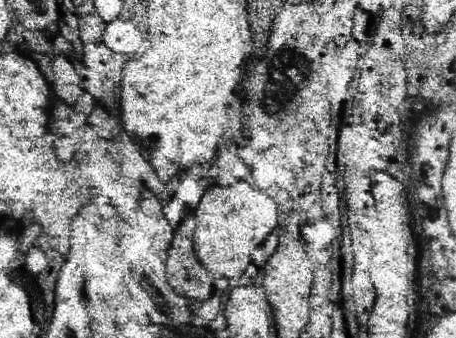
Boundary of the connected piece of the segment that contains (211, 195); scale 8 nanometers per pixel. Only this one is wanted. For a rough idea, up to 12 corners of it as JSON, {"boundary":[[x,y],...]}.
{"boundary":[[244,179],[210,185],[194,251],[240,277],[278,225],[276,203]]}

